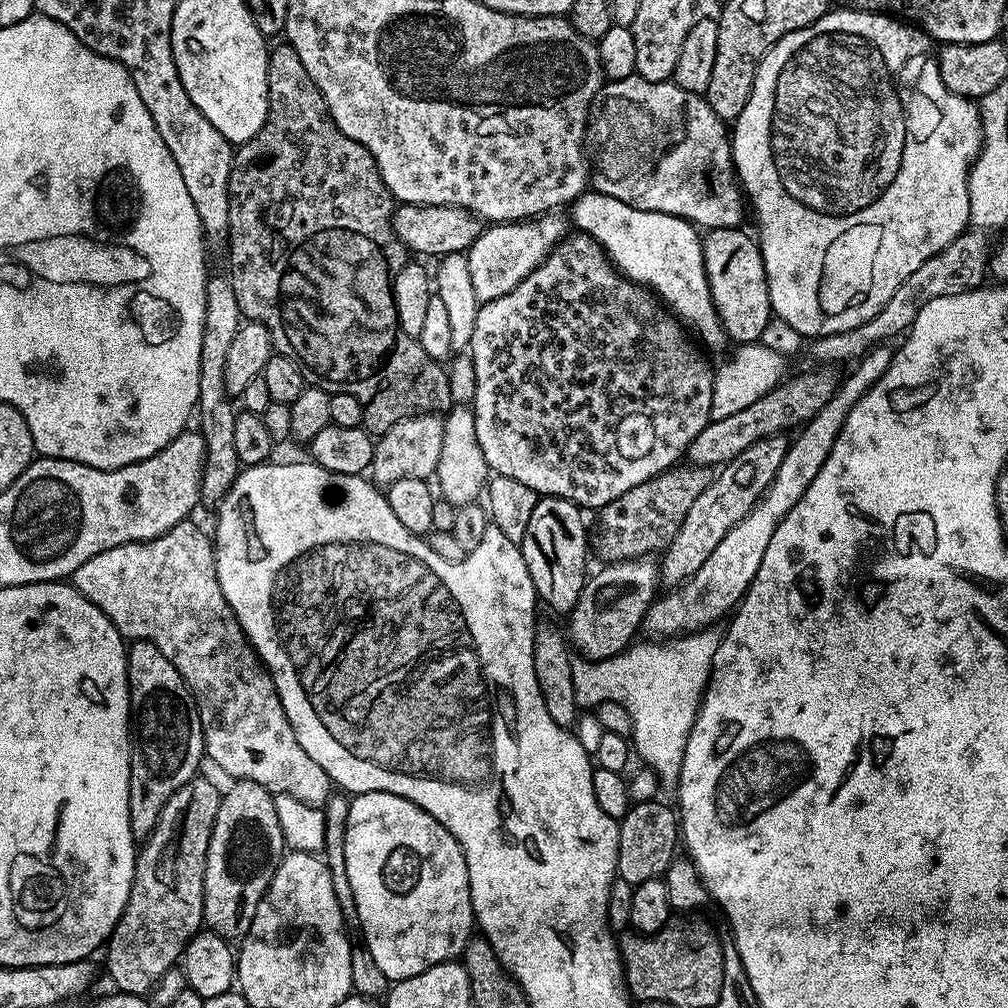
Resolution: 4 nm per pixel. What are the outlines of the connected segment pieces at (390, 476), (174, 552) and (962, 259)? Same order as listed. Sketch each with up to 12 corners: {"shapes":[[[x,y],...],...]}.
{"shapes":[[[403,416],[375,441],[370,479],[428,480],[442,455],[444,421]],[[186,519],[70,583],[174,662],[233,781],[319,808],[272,676]],[[966,230],[926,258],[870,322],[813,339],[824,366],[907,333],[926,302],[985,283],[990,245]]]}

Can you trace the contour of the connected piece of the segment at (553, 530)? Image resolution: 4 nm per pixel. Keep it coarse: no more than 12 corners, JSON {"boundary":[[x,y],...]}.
{"boundary":[[536,501],[521,552],[541,603],[571,614],[588,577],[579,505]]}

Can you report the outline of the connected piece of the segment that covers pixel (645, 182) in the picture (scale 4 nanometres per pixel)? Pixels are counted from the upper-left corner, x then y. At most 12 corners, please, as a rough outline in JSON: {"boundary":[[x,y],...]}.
{"boundary":[[608,80],[590,184],[697,229],[746,212],[732,142],[699,92]]}

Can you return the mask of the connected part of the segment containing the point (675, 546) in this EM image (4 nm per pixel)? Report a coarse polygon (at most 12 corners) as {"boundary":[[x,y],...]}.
{"boundary":[[767,436],[713,475],[659,557],[675,590],[760,501],[788,453]]}

